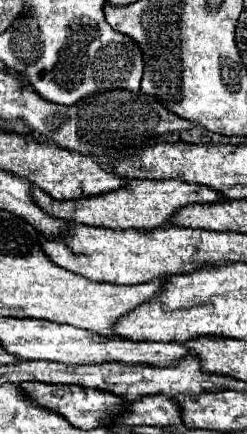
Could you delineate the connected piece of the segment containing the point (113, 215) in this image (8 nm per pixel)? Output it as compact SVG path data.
M129 180L127 186L123 186L119 192L107 192L103 196L91 196L83 200L53 200L49 194L45 194L41 188L33 186L33 200L51 216L57 216L67 222L75 224L91 224L91 226L105 226L111 230L151 230L151 228L161 228L165 226L177 212L179 208L185 208L189 204L215 204L215 202L225 202L227 198L201 184L187 184L181 180Z

